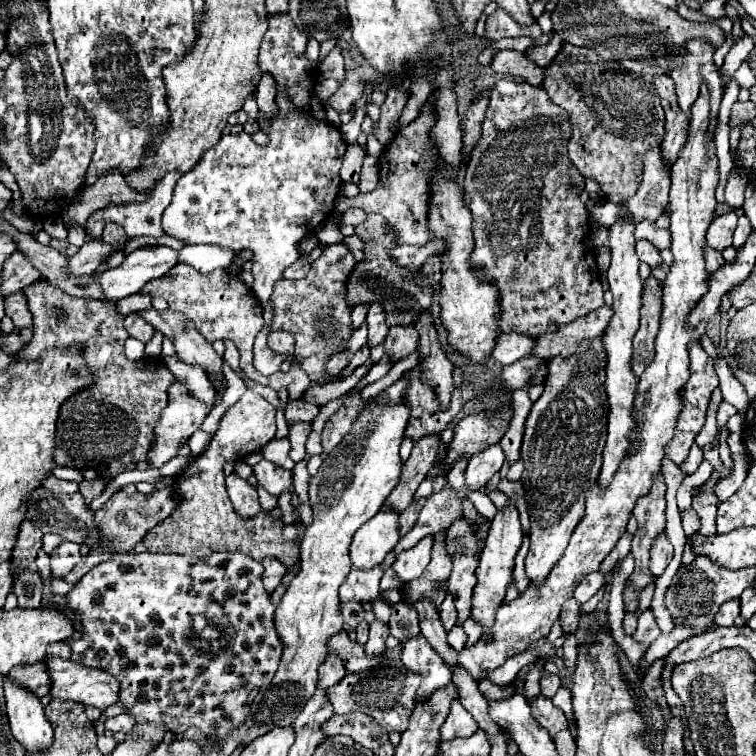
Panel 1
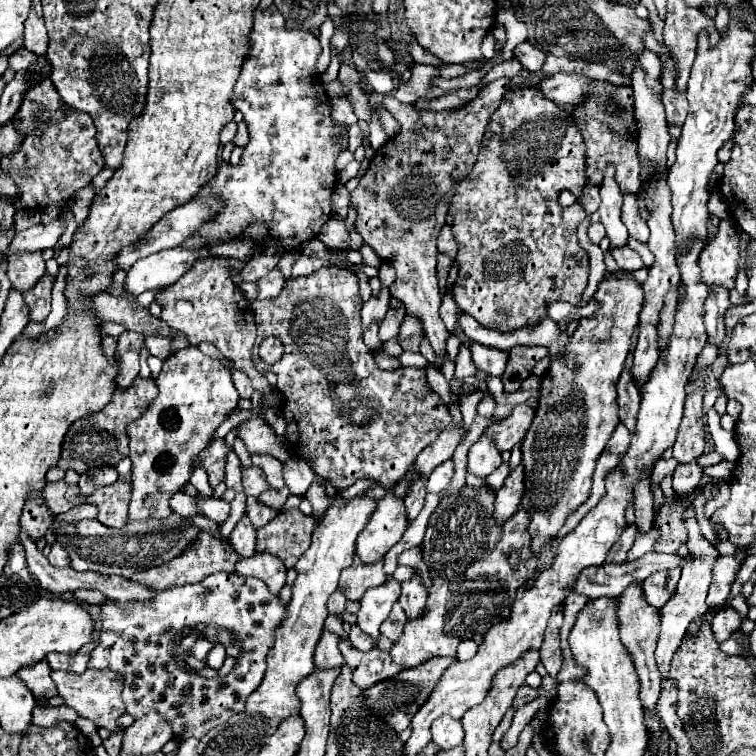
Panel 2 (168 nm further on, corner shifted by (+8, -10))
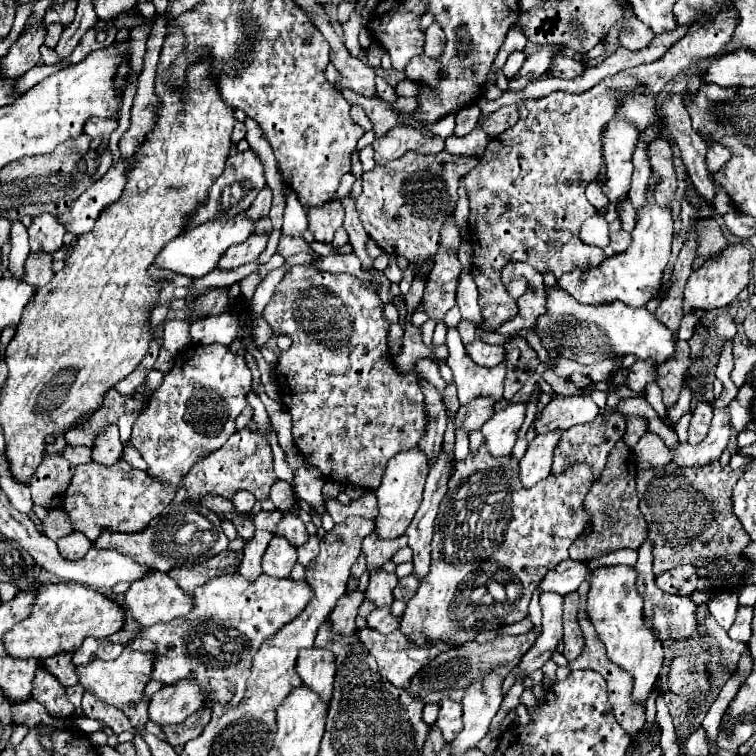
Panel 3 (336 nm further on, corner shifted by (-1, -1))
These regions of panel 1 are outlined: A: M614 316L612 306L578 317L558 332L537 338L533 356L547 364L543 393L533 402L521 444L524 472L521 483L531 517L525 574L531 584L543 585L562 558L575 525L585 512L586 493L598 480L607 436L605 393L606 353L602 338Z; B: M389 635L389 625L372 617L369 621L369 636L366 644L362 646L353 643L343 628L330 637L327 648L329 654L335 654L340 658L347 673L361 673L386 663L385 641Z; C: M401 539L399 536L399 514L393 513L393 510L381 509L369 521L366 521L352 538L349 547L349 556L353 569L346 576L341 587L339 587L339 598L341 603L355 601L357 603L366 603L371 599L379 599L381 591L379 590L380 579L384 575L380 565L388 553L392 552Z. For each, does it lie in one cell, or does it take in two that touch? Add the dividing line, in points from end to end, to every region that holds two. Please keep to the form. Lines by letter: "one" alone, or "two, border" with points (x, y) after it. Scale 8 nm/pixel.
A: two, border (601, 338), (587, 339), (569, 357), (557, 355), (544, 361)
B: two, border (363, 646), (363, 651), (368, 656), (376, 658), (382, 653), (384, 654)
C: two, border (379, 566), (374, 566), (368, 570), (353, 568)

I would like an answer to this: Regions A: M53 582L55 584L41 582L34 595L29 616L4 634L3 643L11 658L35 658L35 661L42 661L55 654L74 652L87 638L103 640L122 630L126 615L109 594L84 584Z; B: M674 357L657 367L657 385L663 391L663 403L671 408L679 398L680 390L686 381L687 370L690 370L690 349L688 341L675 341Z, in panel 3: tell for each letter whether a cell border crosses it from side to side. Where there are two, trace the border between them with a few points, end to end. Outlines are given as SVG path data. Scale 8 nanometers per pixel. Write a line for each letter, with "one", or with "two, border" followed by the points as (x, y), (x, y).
A: one
B: one

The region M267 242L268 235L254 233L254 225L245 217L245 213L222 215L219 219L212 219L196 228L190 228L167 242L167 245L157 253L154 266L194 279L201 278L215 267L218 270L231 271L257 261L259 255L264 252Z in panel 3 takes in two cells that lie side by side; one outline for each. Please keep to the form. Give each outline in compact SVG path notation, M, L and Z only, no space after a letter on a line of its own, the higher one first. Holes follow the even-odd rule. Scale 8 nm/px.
M245 213L232 216L222 215L219 219L205 222L196 228L190 228L187 232L180 233L176 238L167 242L163 249L157 253L154 266L184 274L191 278L201 278L215 269L219 262L219 257L225 253L230 246L239 244L250 238L254 233L254 225L245 217Z
M251 234L246 241L230 246L230 249L227 249L222 257L219 257L217 269L231 271L239 266L257 261L259 255L264 252L267 242L268 235Z

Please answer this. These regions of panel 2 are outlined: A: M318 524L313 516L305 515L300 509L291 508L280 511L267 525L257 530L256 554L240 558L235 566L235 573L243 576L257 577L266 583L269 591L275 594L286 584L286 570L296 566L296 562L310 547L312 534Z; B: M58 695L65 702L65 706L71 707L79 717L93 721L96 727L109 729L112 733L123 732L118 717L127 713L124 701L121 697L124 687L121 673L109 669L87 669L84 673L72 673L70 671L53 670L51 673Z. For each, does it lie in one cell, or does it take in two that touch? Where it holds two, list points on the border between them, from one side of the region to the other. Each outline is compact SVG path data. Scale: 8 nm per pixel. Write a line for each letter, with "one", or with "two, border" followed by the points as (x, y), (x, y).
A: two, border (256, 553), (270, 552), (277, 556), (287, 568)
B: one

